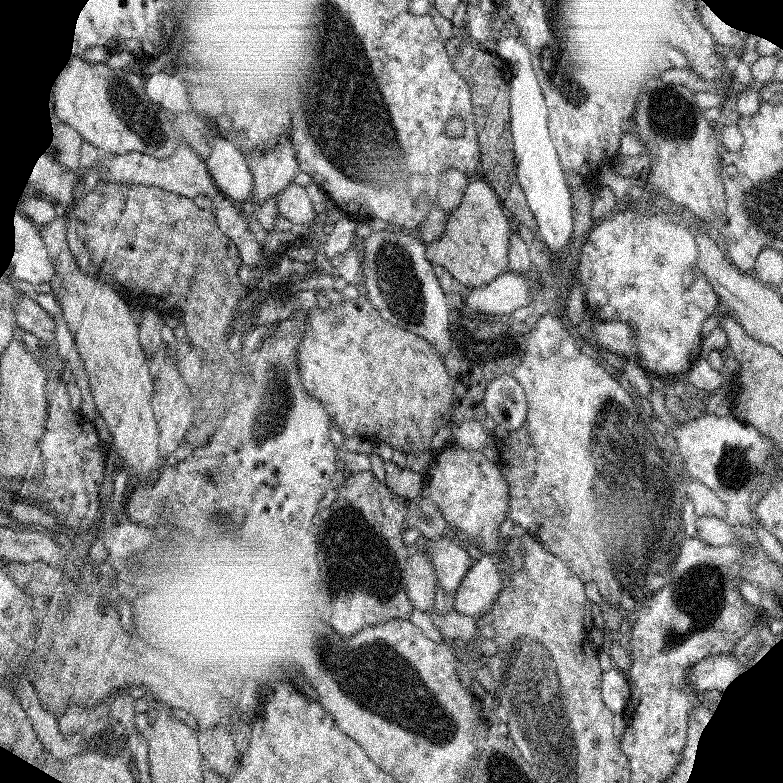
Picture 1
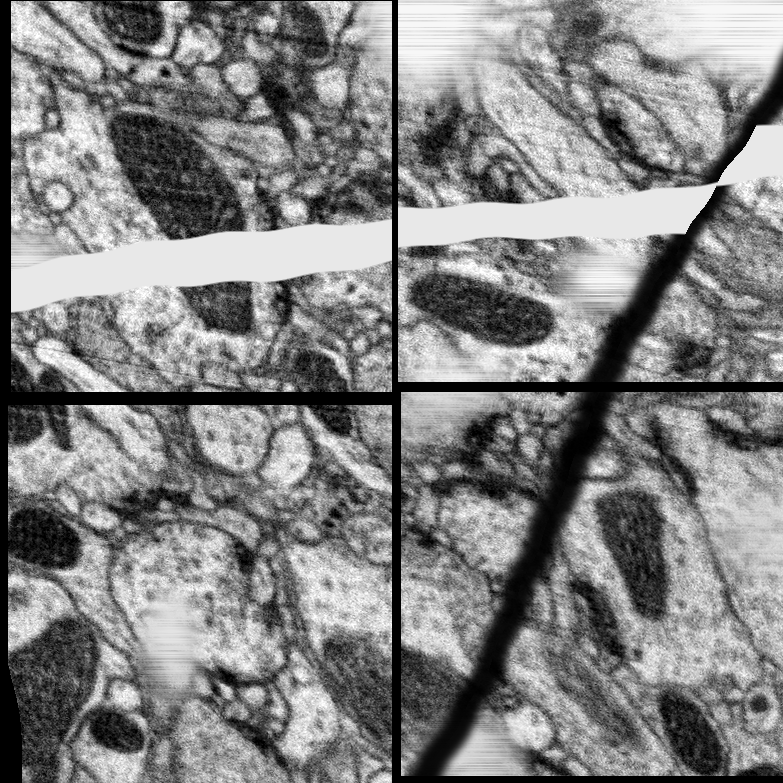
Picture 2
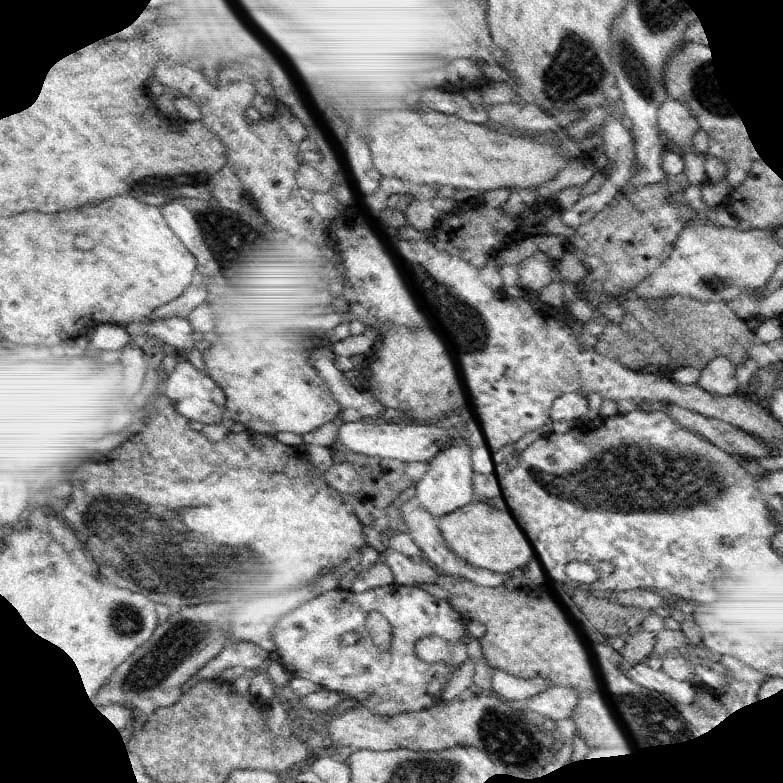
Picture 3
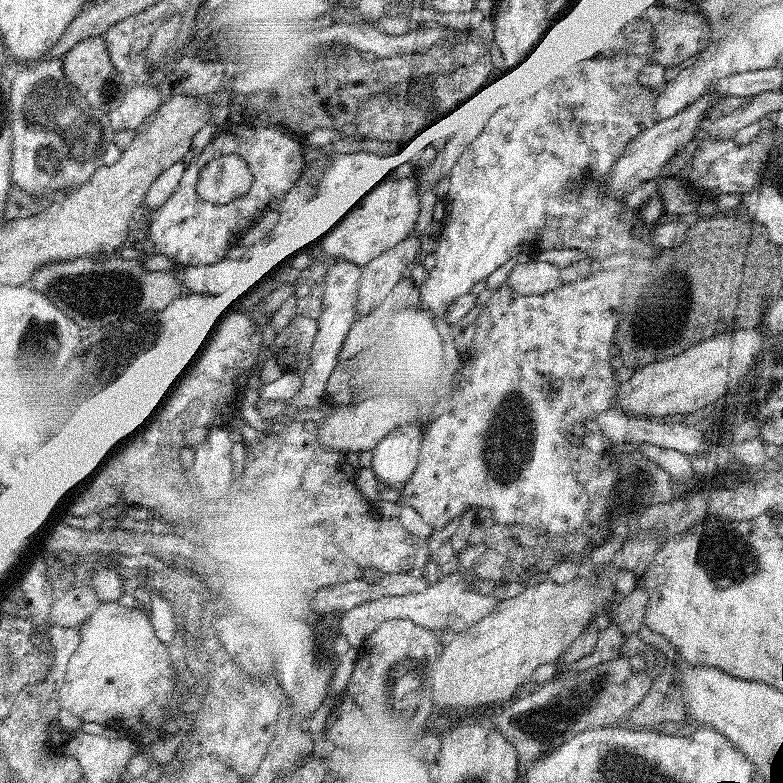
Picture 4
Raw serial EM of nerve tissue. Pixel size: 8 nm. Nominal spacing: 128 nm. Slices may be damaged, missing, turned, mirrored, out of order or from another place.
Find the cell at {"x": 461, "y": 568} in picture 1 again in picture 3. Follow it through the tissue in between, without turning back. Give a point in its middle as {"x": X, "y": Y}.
{"x": 176, "y": 331}

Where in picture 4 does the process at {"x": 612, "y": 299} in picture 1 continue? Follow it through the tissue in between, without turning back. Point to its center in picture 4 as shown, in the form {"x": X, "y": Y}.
{"x": 191, "y": 232}

